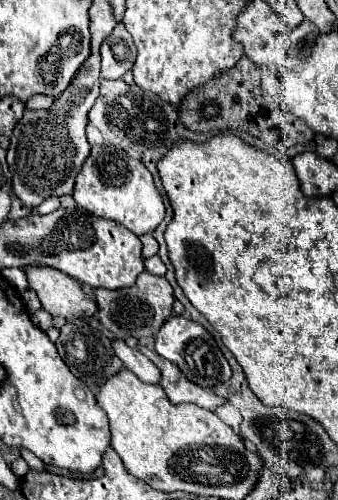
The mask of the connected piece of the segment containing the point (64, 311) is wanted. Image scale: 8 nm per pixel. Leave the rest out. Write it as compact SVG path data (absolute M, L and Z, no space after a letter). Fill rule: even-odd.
M30 265L24 269L28 277L28 285L36 291L42 307L62 319L74 317L90 317L96 313L96 303L88 293L80 289L80 285L62 271L46 265Z

